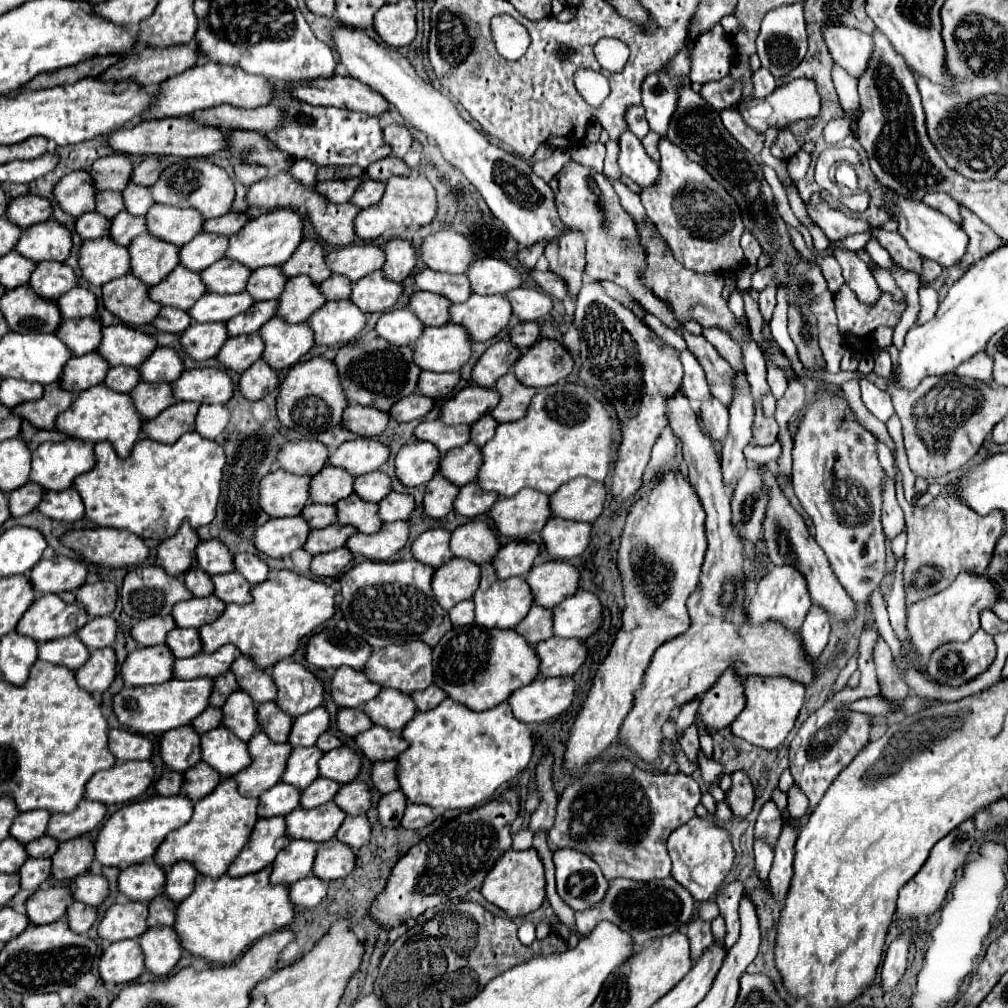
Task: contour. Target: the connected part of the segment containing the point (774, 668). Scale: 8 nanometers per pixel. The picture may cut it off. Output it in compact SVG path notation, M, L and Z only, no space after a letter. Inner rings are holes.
M676 394L676 398L672 398L668 418L672 430L682 440L682 466L688 470L686 478L696 490L700 504L706 512L708 552L702 565L700 588L688 598L690 628L656 650L646 670L644 686L636 692L634 706L620 730L620 742L632 746L632 750L646 762L654 762L660 756L662 726L668 722L670 710L692 700L696 694L704 694L728 666L732 666L740 676L788 676L792 680L802 682L804 686L810 686L818 674L818 662L812 662L812 658L806 654L802 638L798 638L798 634L786 630L776 620L750 624L744 606L746 586L736 588L736 598L732 600L732 604L722 604L726 578L732 576L734 580L746 580L746 576L742 566L742 542L730 524L730 496L722 482L720 460L712 448L712 440L706 434L702 434L696 414L682 394Z

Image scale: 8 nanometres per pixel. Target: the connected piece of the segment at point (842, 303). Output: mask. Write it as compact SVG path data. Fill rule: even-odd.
M842 284L834 294L834 304L840 330L844 330L846 338L856 336L862 342L866 342L864 336L870 336L878 326L896 325L908 306L906 298L896 300L888 292L882 292L874 306L862 304L848 284Z

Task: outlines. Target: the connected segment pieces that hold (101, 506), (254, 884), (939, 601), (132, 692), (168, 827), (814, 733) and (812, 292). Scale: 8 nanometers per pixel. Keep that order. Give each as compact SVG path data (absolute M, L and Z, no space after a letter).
M196 432L184 434L174 444L160 444L154 440L138 440L132 448L128 458L118 458L116 452L108 442L98 442L94 446L96 464L86 474L78 476L74 480L74 488L82 496L82 502L86 506L86 518L92 520L96 526L104 528L118 528L128 530L140 538L152 538L152 540L166 540L172 534L176 534L178 526L188 518L190 526L196 530L200 526L206 526L216 516L216 502L220 496L220 478L222 478L222 466L226 462L226 455L222 446L200 438Z
M270 868L242 878L228 874L222 874L218 880L198 876L192 894L176 908L174 930L182 948L212 964L226 966L236 962L262 936L288 926L294 916L288 886L272 886L268 874Z
M964 570L946 590L912 604L908 608L906 628L910 632L912 644L920 652L922 668L926 668L928 656L936 646L950 640L968 640L980 628L980 612L992 610L1000 602L1000 598L1000 588L996 582L992 582L992 578L986 578L986 574L968 574Z
M194 678L194 680L170 680L156 686L138 686L138 688L122 688L112 696L112 710L118 722L138 734L162 734L166 730L190 724L206 706L208 694L212 690L210 678Z
M182 794L150 796L132 802L114 812L98 830L98 838L94 842L94 858L102 866L118 866L118 868L150 860L160 842L166 838L166 834L184 826L190 820L190 816L192 816L192 800Z
M844 688L832 696L822 708L818 708L814 714L808 716L808 720L800 726L798 734L790 742L790 772L794 776L794 782L802 788L802 792L810 798L808 814L814 810L814 806L820 802L832 780L838 776L838 772L868 744L870 740L870 728L872 728L872 716L848 710L848 704L854 702L854 698L860 698L860 688Z
M688 88L680 90L678 110L672 116L670 130L668 130L666 138L672 144L680 146L688 154L688 158L692 158L694 162L704 166L712 174L712 178L716 178L716 182L726 186L726 190L736 198L736 202L740 202L740 210L744 214L746 230L750 230L760 240L762 250L772 256L772 266L768 266L764 270L756 270L752 274L752 290L764 290L766 284L772 278L776 278L778 286L782 286L782 284L788 286L788 304L790 304L790 308L788 308L788 332L790 332L790 338L794 340L794 344L798 348L800 362L810 370L814 370L816 366L824 366L824 358L822 358L822 352L818 348L816 318L806 310L806 306L818 294L822 294L826 290L826 280L824 280L818 266L808 270L808 274L804 274L802 272L804 262L802 260L796 262L796 250L790 242L788 224L776 212L776 206L774 206L774 200L772 200L772 190L770 190L768 182L764 182L764 174L762 174L762 168L758 166L756 158L748 150L744 150L724 130L724 126L720 122L720 114L716 110L712 110L700 98L700 94L696 94L694 90L688 90Z

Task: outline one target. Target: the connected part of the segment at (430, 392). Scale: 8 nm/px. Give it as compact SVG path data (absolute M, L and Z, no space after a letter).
M420 372L418 380L418 394L428 396L428 398L444 398L452 392L452 388L458 384L460 374L450 372L450 374L436 374L436 372Z

